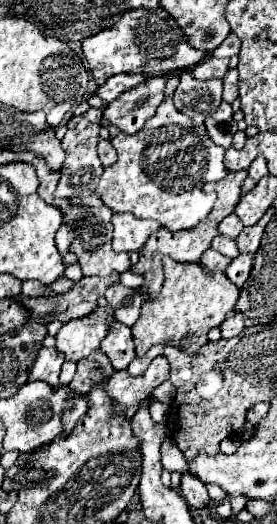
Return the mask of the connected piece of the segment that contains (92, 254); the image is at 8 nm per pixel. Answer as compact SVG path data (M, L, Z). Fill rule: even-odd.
M50 196L48 204L54 204L56 208L60 208L64 212L64 216L68 216L68 224L72 224L72 228L76 230L76 238L70 246L70 250L78 256L78 264L82 266L82 274L84 276L110 276L112 272L126 272L132 264L128 254L116 254L110 246L112 242L112 210L108 206L100 206L100 208L74 208L70 204L70 200L60 200Z

